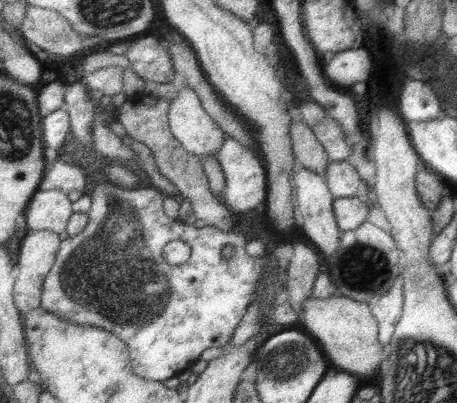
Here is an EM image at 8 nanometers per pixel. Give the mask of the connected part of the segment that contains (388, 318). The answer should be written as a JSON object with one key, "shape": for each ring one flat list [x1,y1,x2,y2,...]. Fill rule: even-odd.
{"shape":[[403,276,395,280,391,290,377,302,371,302,371,314,379,326,379,342,387,346,395,334,395,326,403,314]]}

